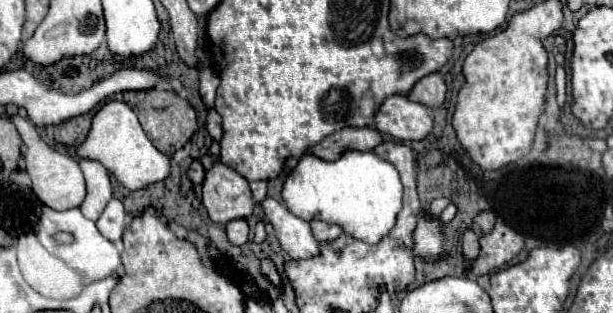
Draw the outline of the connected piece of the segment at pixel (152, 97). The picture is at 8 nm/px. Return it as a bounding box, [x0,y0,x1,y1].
[124,89,196,157]

